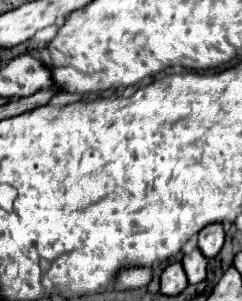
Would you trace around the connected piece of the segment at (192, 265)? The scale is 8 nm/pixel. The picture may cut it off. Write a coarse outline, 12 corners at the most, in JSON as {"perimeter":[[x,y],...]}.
{"perimeter":[[196,247],[182,259],[188,283],[206,277],[206,257]]}

